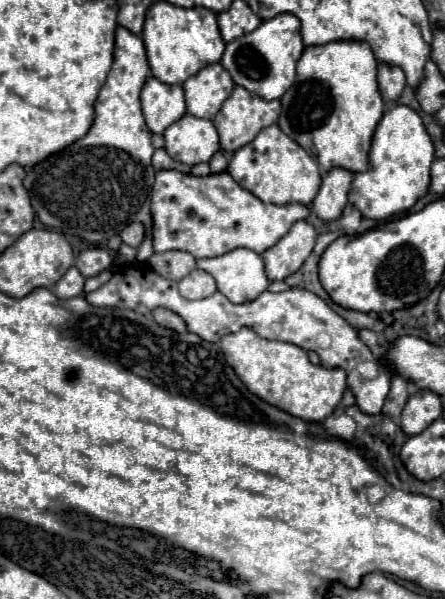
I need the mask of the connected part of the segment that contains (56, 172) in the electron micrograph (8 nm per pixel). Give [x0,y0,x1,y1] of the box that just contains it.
[24,26,156,262]

